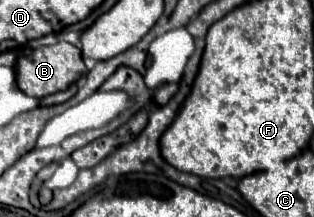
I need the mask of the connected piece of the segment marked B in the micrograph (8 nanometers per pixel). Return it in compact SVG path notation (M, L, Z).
M56 42L52 46L40 46L30 56L18 56L16 60L16 82L18 88L34 98L44 98L48 94L66 90L72 82L82 78L86 72L86 66L80 56L80 48L68 42Z

